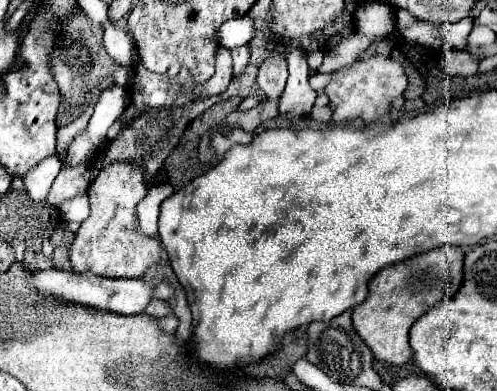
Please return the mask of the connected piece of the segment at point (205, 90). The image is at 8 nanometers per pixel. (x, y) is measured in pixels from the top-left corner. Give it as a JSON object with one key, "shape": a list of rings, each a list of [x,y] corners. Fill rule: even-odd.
{"shape":[[[218,47],[216,53],[216,73],[212,75],[212,79],[208,83],[204,83],[200,87],[200,95],[202,97],[212,97],[222,93],[232,81],[232,55],[226,47]]]}

